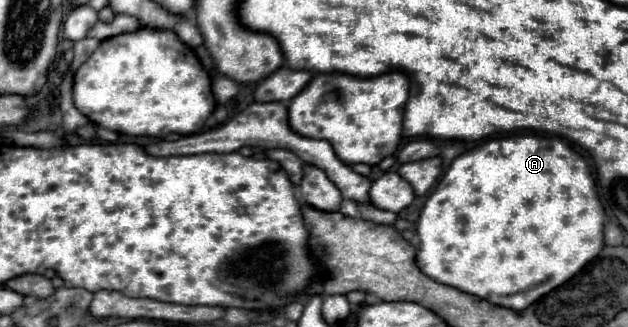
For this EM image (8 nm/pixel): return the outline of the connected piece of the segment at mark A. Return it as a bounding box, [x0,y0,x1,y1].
[416,134,606,310]

